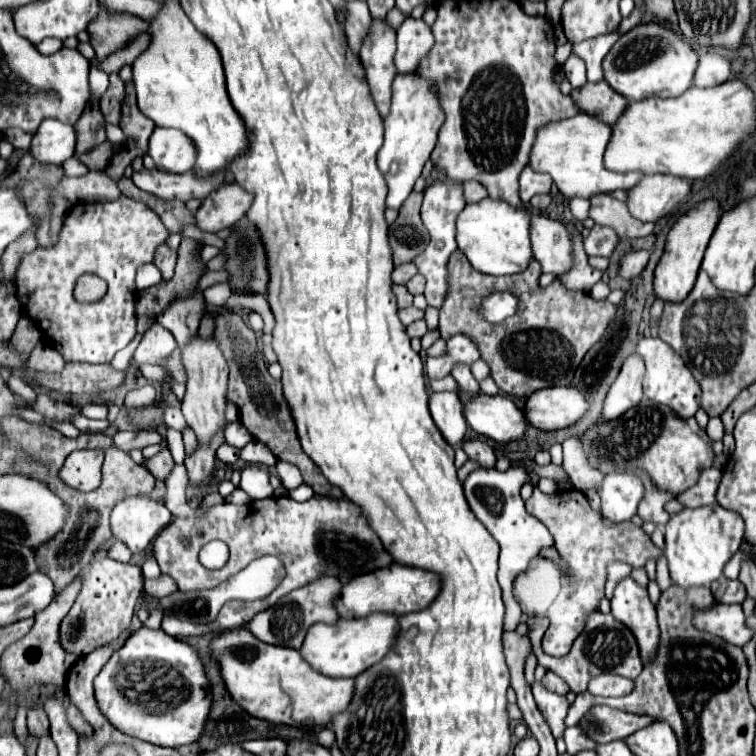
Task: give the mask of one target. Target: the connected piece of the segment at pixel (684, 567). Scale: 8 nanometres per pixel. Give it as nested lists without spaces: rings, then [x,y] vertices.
[[[719,504],[701,506],[701,508],[693,508],[693,510],[687,508],[687,510],[681,510],[679,514],[671,516],[671,520],[665,526],[665,556],[667,556],[671,580],[681,588],[709,586],[711,582],[715,582],[723,574],[725,564],[731,560],[731,556],[743,544],[743,540],[745,540],[743,534],[745,534],[743,532],[743,518],[735,510],[727,510]]]

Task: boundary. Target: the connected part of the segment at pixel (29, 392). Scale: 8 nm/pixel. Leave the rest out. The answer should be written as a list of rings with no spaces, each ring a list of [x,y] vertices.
[[[9,378],[7,384],[9,384],[9,388],[13,392],[17,392],[19,396],[23,396],[25,400],[33,400],[33,388],[25,380],[21,380],[21,378]]]

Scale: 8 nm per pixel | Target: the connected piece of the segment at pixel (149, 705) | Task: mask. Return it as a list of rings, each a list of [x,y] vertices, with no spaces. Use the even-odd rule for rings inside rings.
[[[147,626],[135,630],[125,640],[125,644],[113,652],[95,680],[95,694],[99,710],[111,724],[115,724],[119,732],[167,748],[177,748],[199,740],[207,714],[211,710],[209,682],[203,676],[203,664],[197,652],[189,644],[165,634],[163,630],[151,630]]]

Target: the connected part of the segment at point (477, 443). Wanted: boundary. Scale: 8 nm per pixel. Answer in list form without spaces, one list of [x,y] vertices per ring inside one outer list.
[[[467,440],[467,442],[463,442],[463,450],[467,452],[467,456],[471,460],[481,462],[483,468],[493,468],[495,466],[495,452],[489,444],[485,444],[481,440]]]

